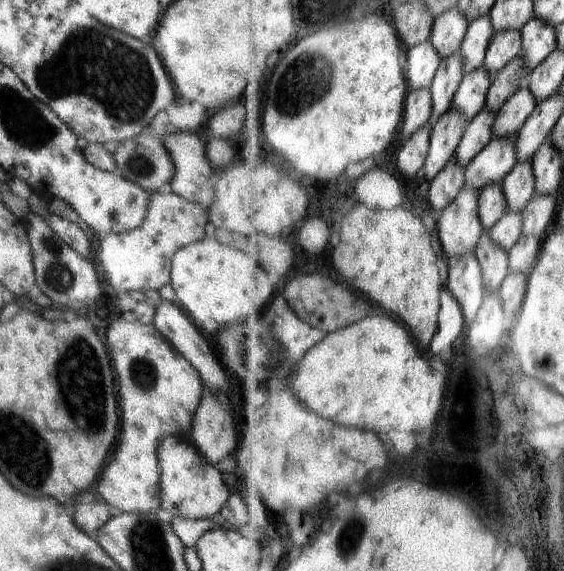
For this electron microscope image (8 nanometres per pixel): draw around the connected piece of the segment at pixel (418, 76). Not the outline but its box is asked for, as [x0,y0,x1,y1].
[409,42,443,89]

